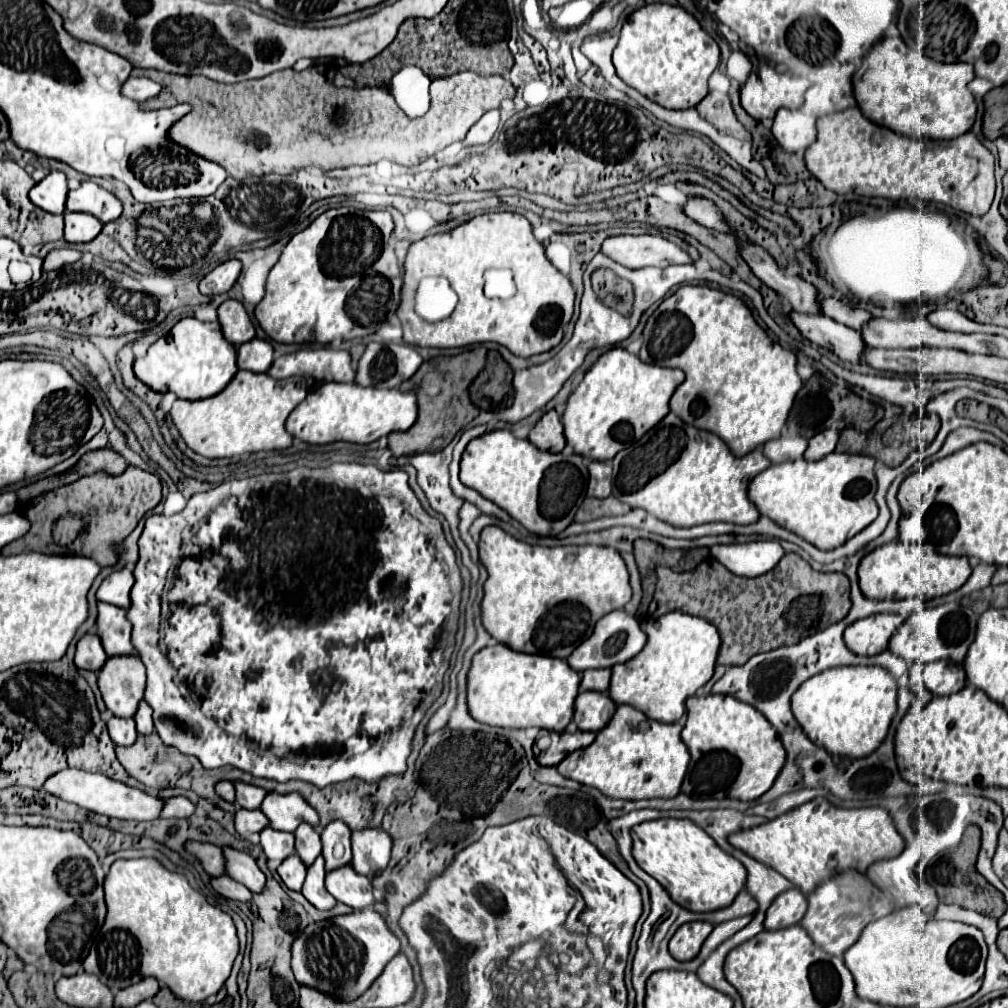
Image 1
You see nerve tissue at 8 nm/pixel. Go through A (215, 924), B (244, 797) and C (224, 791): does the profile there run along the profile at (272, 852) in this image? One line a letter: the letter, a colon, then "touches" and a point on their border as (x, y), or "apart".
A: apart
B: apart
C: apart

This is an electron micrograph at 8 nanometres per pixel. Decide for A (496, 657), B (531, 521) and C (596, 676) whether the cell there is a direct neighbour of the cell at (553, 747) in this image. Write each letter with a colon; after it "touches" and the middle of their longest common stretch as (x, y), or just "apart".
A: touches (552, 730)
B: apart
C: apart

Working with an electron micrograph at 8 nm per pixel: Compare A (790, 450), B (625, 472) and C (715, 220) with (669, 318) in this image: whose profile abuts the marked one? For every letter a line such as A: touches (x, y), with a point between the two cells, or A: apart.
A: touches (772, 438)
B: touches (713, 434)
C: apart

